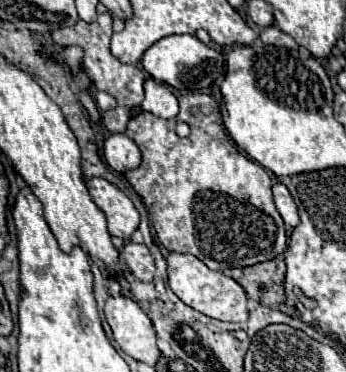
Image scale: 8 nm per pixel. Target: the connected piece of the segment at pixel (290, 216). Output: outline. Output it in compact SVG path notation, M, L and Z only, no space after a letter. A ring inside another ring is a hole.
M277 183L277 185L273 185L273 197L275 197L275 207L279 209L285 225L297 227L299 225L299 213L297 213L297 205L295 205L289 189L283 183Z

